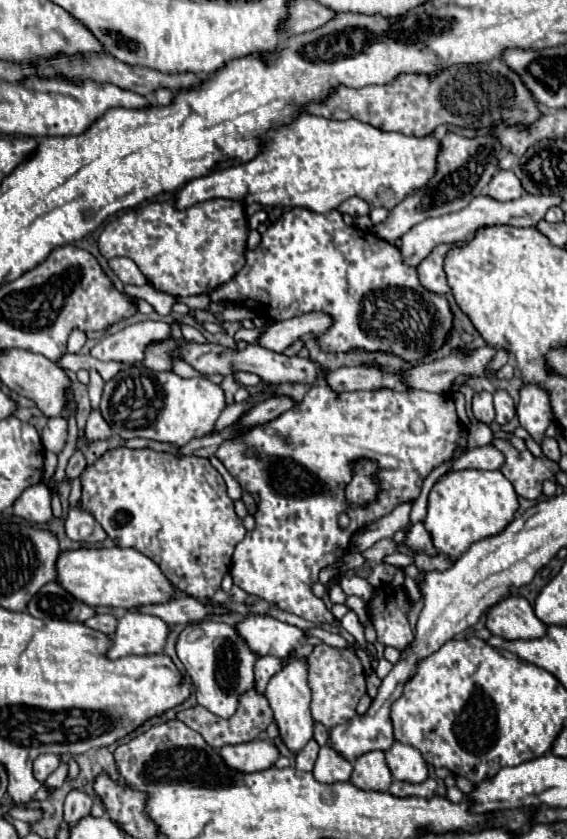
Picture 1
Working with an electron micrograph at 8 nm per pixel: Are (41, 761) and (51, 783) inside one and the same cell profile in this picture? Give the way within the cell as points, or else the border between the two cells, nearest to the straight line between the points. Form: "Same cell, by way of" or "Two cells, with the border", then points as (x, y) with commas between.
Two cells, with the border (44, 782), (60, 766), (61, 762)

